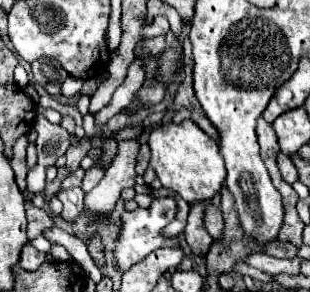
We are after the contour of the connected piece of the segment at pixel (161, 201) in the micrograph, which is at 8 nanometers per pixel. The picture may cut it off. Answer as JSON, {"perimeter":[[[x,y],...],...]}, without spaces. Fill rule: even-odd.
{"perimeter":[[[172,196],[152,200],[152,204],[148,208],[138,208],[134,212],[124,212],[122,214],[122,234],[120,234],[120,238],[116,242],[116,248],[114,248],[114,254],[118,258],[118,266],[122,270],[128,270],[136,262],[144,260],[156,248],[162,248],[162,246],[178,246],[178,240],[164,240],[160,236],[160,230],[174,220],[176,212],[178,212],[178,206],[176,206],[176,200]]]}

